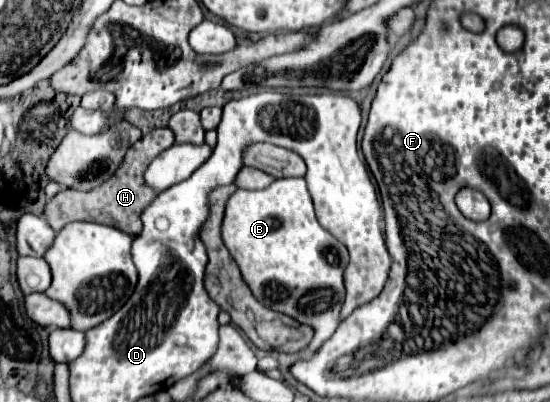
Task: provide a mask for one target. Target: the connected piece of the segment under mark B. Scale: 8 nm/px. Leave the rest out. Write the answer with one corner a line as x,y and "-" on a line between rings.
276,179
260,191
238,189
228,199
222,239
260,303
314,329
308,345
314,355
338,327
348,249
318,223
306,181

